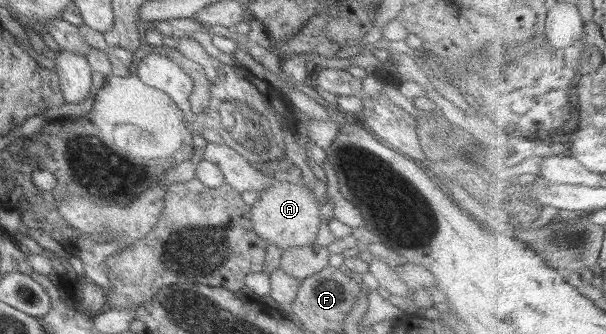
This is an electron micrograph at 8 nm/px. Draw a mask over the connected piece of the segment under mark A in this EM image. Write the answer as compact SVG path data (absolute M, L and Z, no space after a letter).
M276 175L272 177L270 187L258 194L256 202L249 208L248 215L252 230L258 238L266 244L285 250L298 246L310 246L314 243L322 217L319 207L312 193L312 187L308 184L304 184L302 180L295 184Z

